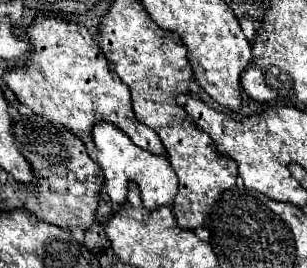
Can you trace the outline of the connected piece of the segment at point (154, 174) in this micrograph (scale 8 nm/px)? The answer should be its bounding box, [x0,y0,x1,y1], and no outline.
[93,123,179,211]

